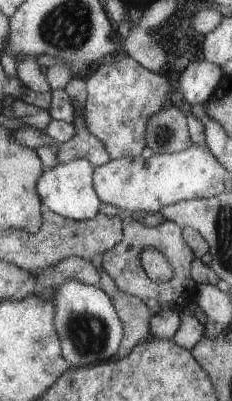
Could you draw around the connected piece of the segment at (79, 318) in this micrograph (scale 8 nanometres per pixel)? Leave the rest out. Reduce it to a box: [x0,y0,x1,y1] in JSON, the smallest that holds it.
[53,280,123,368]

